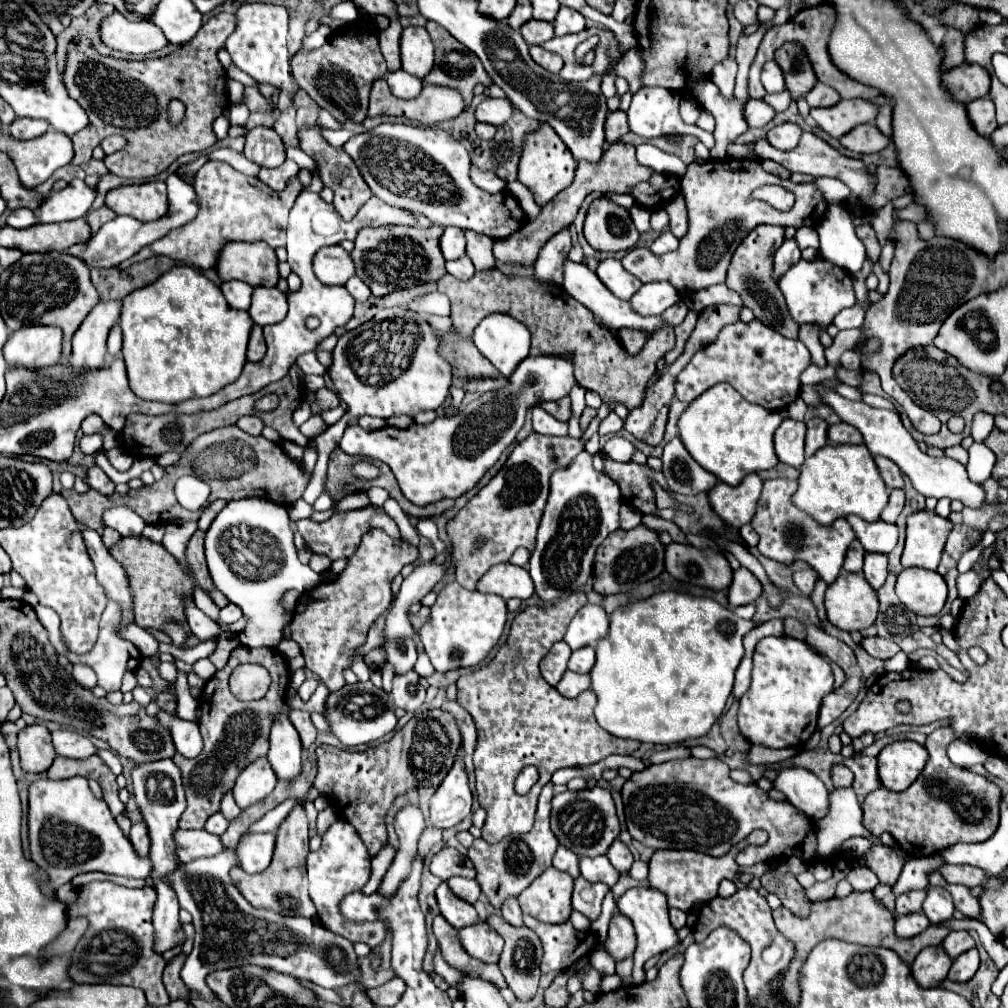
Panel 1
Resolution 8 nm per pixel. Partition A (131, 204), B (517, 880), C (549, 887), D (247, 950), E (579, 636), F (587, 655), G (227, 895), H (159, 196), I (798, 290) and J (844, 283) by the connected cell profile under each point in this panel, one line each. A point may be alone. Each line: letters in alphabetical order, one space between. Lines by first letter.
A H
B
C
D G
E
F
I J

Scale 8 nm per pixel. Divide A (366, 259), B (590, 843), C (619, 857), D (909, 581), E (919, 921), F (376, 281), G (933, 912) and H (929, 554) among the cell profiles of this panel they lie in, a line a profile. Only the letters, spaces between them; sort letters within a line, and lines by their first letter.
A F
B
C
D
E
G
H

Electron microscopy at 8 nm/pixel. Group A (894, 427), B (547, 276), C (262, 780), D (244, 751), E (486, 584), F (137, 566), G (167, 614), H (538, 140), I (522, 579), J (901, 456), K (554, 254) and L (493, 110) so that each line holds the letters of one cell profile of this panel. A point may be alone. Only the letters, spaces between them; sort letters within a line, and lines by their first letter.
A J
B K
C
D
E I
F G
H
L

